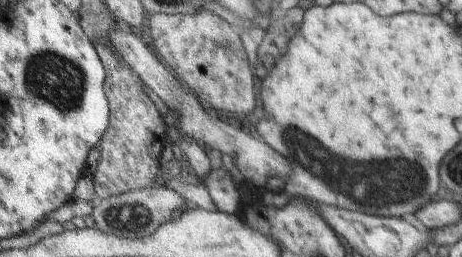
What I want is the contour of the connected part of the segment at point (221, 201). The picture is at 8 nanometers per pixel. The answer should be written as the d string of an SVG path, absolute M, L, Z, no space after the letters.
M214 168L210 176L201 181L212 196L217 210L224 214L235 214L240 210L240 188L234 185L231 174L223 168Z

